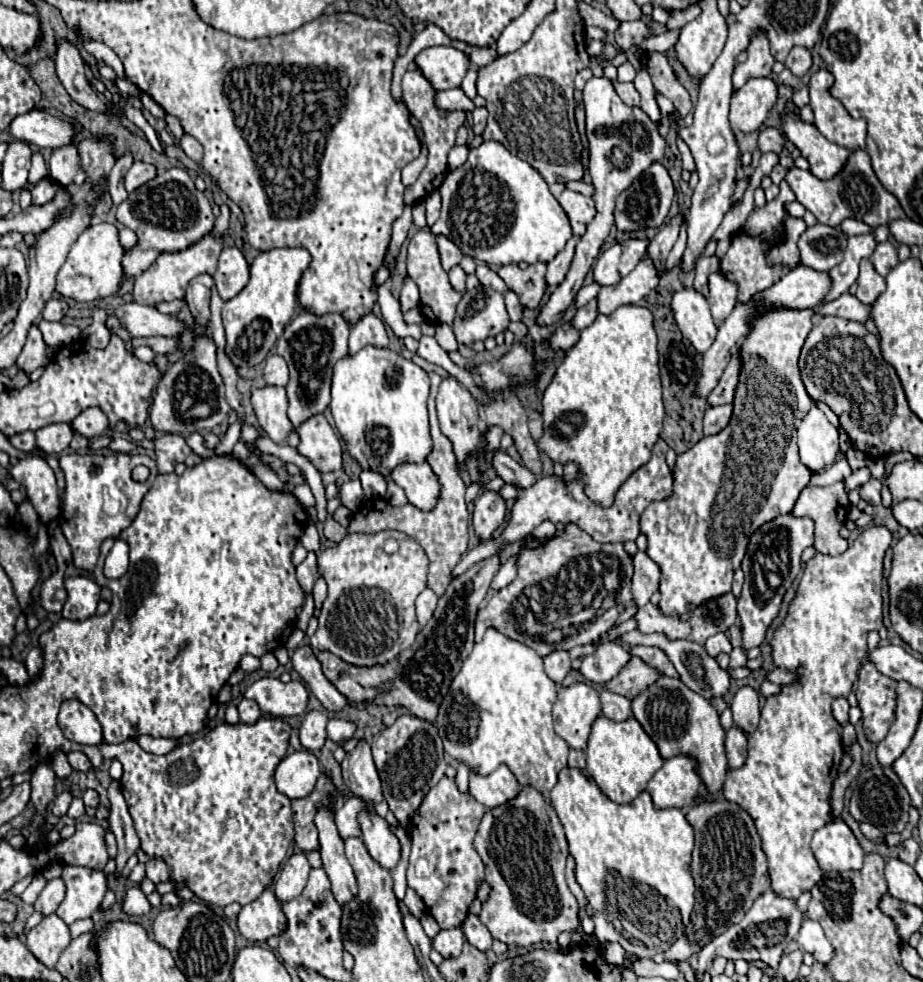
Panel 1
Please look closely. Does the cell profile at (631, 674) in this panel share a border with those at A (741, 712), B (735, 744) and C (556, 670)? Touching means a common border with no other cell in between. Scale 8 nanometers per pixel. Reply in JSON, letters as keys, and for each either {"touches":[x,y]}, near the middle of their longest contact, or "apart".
{"A":"apart","B":"apart","C":"apart"}

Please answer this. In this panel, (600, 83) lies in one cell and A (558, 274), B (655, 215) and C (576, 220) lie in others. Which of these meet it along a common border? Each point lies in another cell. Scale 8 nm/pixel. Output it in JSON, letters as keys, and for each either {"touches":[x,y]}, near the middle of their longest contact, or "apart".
{"A":{"touches":[571,262]},"B":{"touches":[630,185]},"C":{"touches":[593,218]}}

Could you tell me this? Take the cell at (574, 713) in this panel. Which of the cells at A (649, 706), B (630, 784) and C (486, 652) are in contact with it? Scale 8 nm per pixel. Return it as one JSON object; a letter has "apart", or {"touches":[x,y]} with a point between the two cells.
{"A":"apart","B":{"touches":[590,730]},"C":{"touches":[553,721]}}

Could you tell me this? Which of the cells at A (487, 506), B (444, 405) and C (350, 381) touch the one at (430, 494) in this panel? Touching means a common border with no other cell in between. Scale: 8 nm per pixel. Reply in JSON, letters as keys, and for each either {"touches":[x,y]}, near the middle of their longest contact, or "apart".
{"A":"apart","B":"apart","C":{"touches":[404,461]}}

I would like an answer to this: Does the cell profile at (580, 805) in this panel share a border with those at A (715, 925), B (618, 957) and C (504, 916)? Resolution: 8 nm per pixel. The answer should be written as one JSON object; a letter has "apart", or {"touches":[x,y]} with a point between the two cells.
{"A":{"touches":[691,851]},"B":{"touches":[615,942]},"C":{"touches":[562,827]}}

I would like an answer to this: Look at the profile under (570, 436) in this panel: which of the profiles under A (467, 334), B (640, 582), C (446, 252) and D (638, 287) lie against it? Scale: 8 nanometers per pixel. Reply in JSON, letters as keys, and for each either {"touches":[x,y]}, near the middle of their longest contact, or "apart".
{"A":"apart","B":"apart","C":"apart","D":{"touches":[618,307]}}

